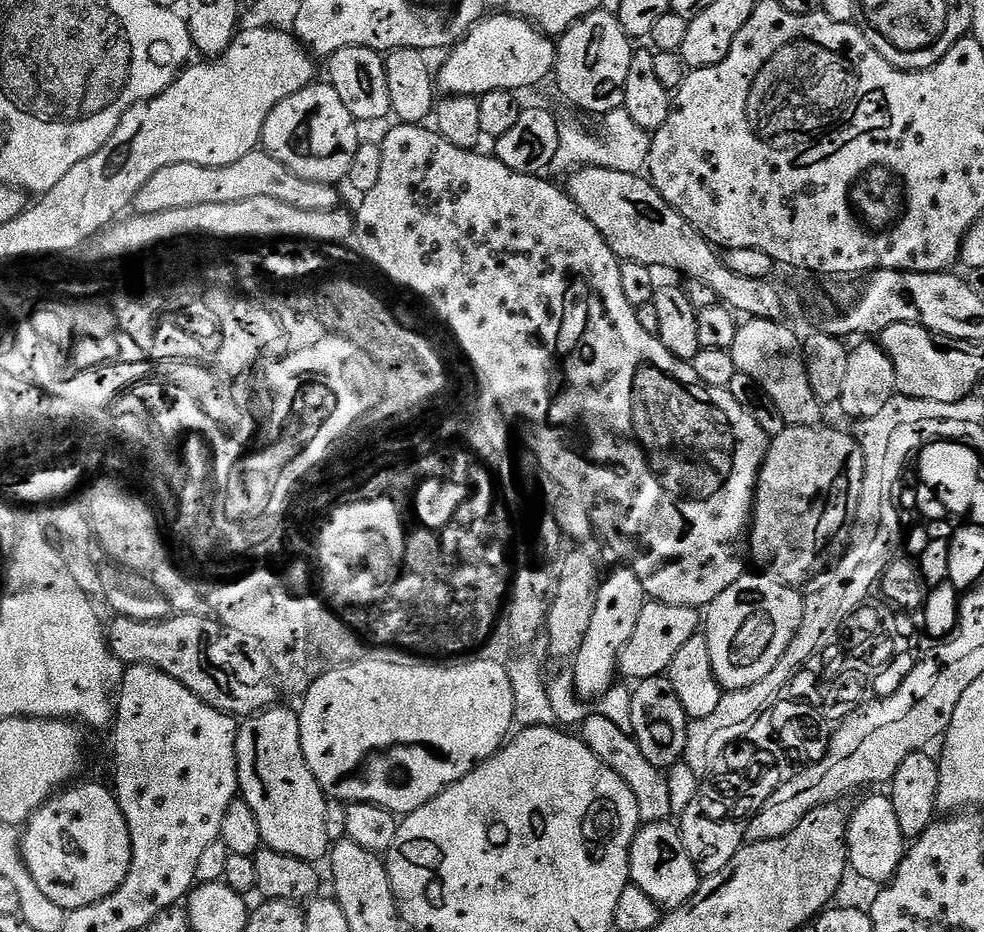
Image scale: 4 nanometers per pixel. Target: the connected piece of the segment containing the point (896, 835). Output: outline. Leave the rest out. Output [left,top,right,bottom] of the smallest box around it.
[848,795,906,886]

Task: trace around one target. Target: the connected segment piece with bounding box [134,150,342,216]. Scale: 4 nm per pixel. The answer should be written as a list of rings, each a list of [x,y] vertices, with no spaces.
[[[257,150],[246,154],[246,158],[238,158],[238,162],[230,166],[166,166],[158,170],[158,174],[154,174],[154,178],[150,178],[150,182],[146,182],[142,190],[138,190],[134,208],[139,215],[145,216],[166,210],[178,210],[182,206],[210,206],[226,202],[246,202],[250,198],[278,198],[278,202],[286,202],[286,206],[294,206],[298,210],[329,212],[341,207],[342,201],[336,191],[333,185],[310,182],[310,178],[294,174],[267,150]]]

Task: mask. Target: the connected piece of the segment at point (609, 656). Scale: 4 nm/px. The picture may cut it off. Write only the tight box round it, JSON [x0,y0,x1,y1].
[570,566,646,702]

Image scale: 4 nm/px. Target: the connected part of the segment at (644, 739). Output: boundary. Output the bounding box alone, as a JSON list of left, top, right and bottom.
[630,675,688,770]

